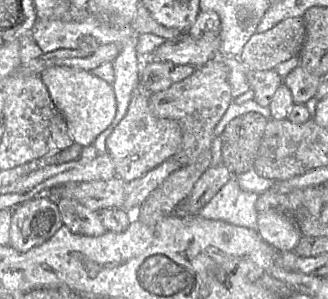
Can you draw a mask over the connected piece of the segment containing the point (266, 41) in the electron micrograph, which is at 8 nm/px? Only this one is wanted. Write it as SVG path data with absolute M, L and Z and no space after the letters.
M287 18L264 33L255 33L244 45L239 60L250 70L275 70L282 62L298 57L304 39L303 19Z

